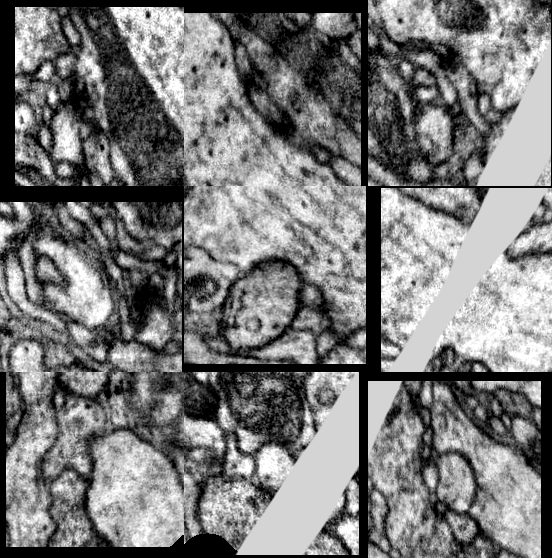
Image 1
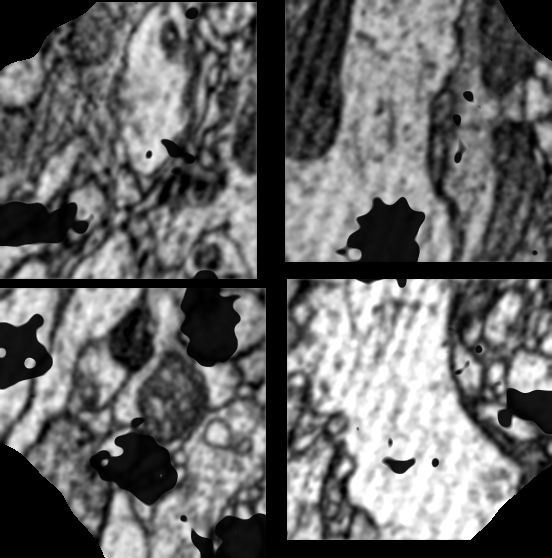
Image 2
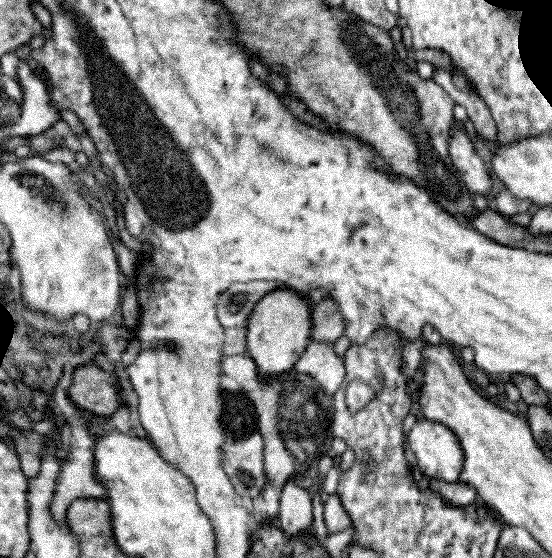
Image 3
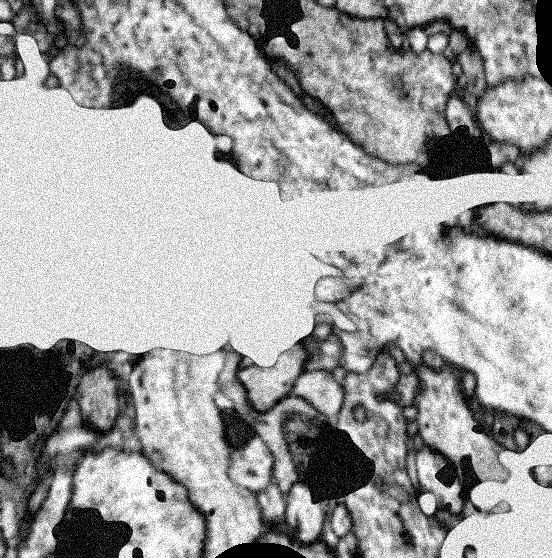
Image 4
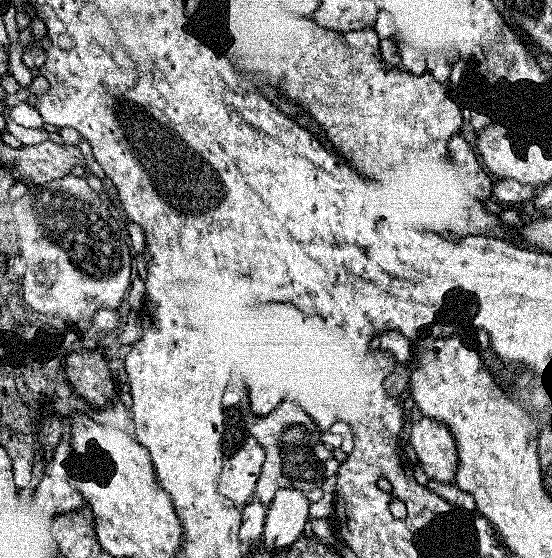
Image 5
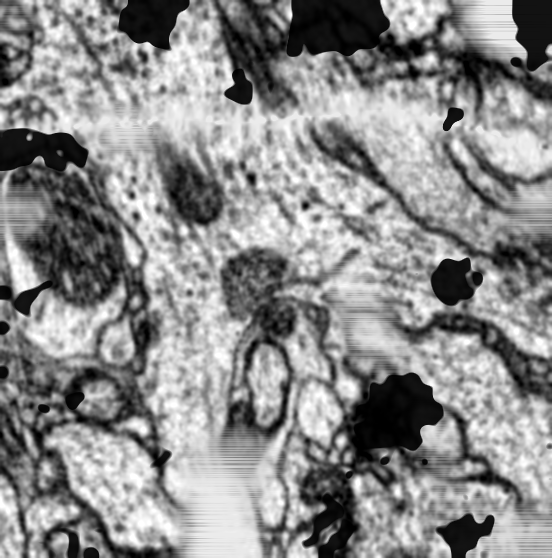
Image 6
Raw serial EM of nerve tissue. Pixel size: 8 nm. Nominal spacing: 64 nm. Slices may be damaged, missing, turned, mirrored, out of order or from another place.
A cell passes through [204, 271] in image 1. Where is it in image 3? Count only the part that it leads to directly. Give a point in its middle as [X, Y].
[235, 305]

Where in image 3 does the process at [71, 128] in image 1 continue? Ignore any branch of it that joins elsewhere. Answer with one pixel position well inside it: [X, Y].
[39, 116]

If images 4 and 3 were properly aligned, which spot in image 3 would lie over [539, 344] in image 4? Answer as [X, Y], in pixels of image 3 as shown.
[541, 322]

